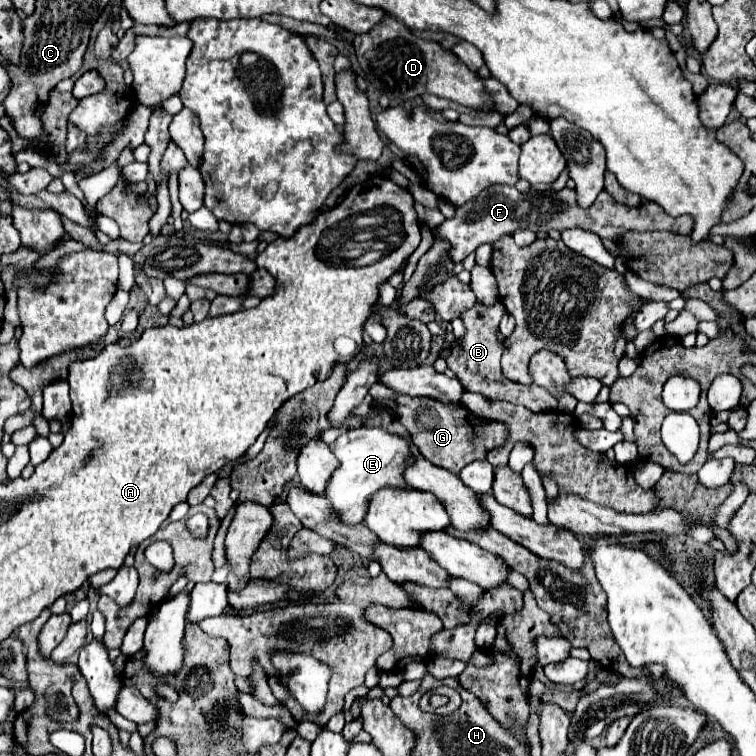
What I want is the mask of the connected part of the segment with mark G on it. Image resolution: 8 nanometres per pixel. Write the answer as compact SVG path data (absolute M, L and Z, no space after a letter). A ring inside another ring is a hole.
M410 397L396 399L398 421L410 431L412 441L420 453L434 465L448 469L450 473L460 473L468 463L476 459L486 459L488 451L502 447L510 433L502 421L482 421L462 403L442 403L430 397Z

